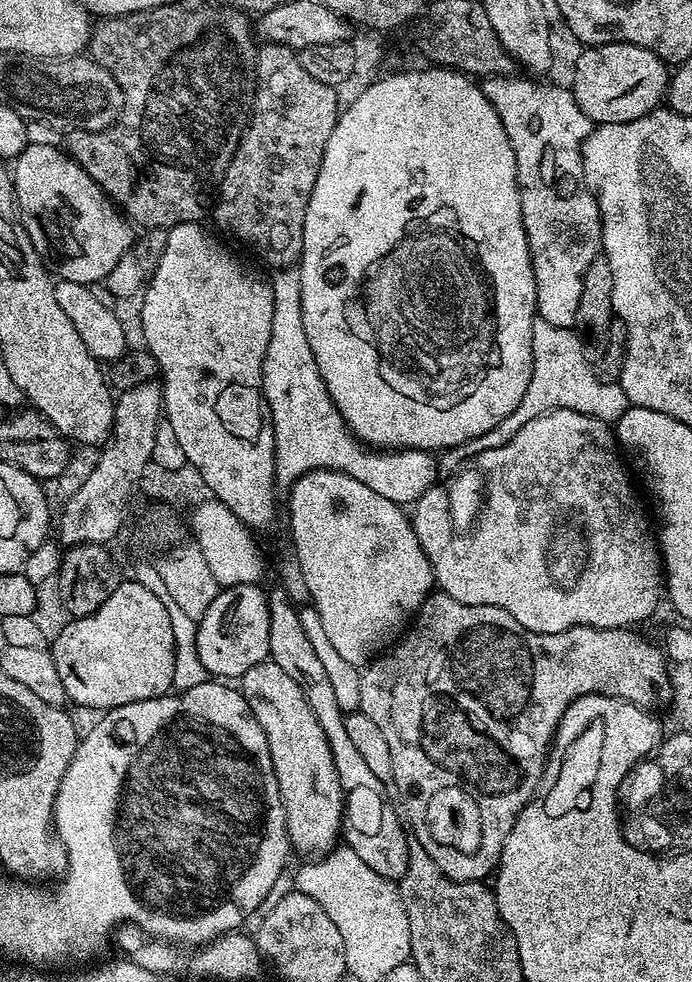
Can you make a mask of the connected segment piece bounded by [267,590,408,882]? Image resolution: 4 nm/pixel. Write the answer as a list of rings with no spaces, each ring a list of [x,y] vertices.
[[[283,590],[269,591],[267,597],[270,610],[269,657],[278,666],[282,666],[282,670],[286,670],[294,682],[298,682],[306,694],[306,702],[310,702],[310,710],[314,710],[314,718],[318,718],[318,726],[322,726],[326,734],[326,742],[330,744],[330,754],[334,758],[334,766],[344,791],[343,843],[354,850],[354,854],[358,854],[358,858],[362,858],[362,862],[366,862],[374,874],[382,874],[382,878],[398,882],[406,874],[408,865],[405,825],[401,813],[390,799],[389,789],[378,782],[378,778],[374,778],[370,766],[366,766],[353,740],[346,735],[346,713],[338,706],[334,689],[330,687],[330,677],[326,675],[326,669],[322,667],[310,638],[306,638],[297,605],[292,603],[288,593]]]

